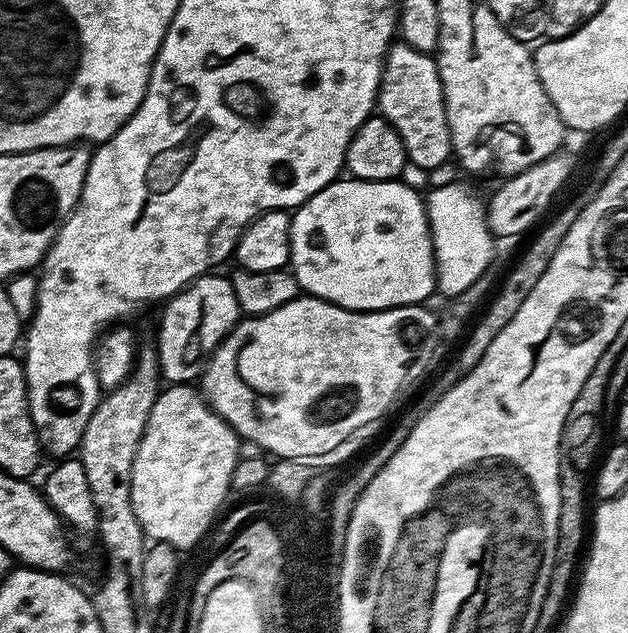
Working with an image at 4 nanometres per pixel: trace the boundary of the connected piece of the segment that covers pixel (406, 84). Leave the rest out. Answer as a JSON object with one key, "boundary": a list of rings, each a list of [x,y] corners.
{"boundary":[[[402,42],[392,43],[383,60],[383,77],[379,83],[377,108],[383,119],[393,126],[393,130],[397,130],[410,163],[429,170],[452,159],[453,149],[445,98],[439,66],[434,55],[413,50],[413,46]]]}

